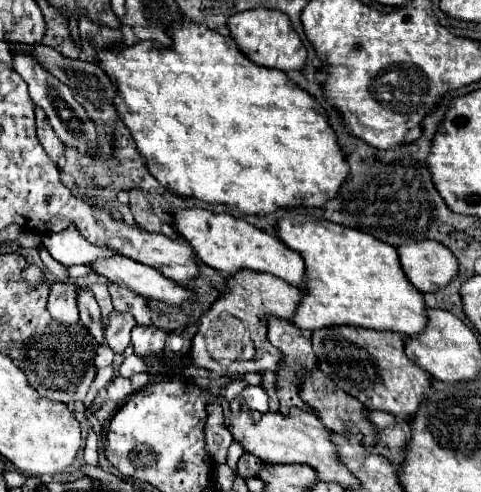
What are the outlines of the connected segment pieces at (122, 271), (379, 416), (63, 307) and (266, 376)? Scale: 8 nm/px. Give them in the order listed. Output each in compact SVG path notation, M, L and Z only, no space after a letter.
M124 255L96 259L88 265L98 275L104 275L108 281L118 283L120 287L128 287L148 299L164 299L166 303L180 303L180 299L192 299L188 291L180 291L178 283L164 279L164 275L152 271L152 267L144 267L142 263L124 259Z
M364 407L364 409L366 409L368 419L370 419L376 427L388 427L388 425L394 425L394 423L396 423L396 419L394 419L390 413L386 413L386 411L370 409L370 407Z
M52 283L48 297L48 311L58 323L76 323L78 307L76 307L76 287L74 283Z
M260 371L260 375L262 375L262 387L268 393L268 405L274 407L274 403L278 403L278 397L276 397L276 373Z

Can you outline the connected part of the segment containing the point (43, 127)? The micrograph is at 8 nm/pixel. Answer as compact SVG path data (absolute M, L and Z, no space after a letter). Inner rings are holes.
M36 107L36 127L38 127L38 139L40 139L42 147L44 147L44 151L50 155L52 161L58 161L60 155L64 153L64 143L54 133L52 125L46 119L46 113L40 107Z

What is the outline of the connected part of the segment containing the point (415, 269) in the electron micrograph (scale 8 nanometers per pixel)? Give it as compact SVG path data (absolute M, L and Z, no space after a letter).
M408 241L398 247L402 271L420 291L438 291L456 275L456 257L436 241Z

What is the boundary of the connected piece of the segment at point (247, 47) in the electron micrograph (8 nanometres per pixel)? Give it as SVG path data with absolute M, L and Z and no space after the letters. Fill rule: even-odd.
M256 7L250 11L240 11L234 13L228 21L226 21L228 29L230 29L230 37L236 41L238 49L256 65L264 65L264 67L276 67L280 71L290 71L296 69L300 71L304 67L306 61L306 49L302 47L300 37L296 35L296 31L290 25L290 19L286 13L282 11L274 11L274 9L266 9L266 7Z

